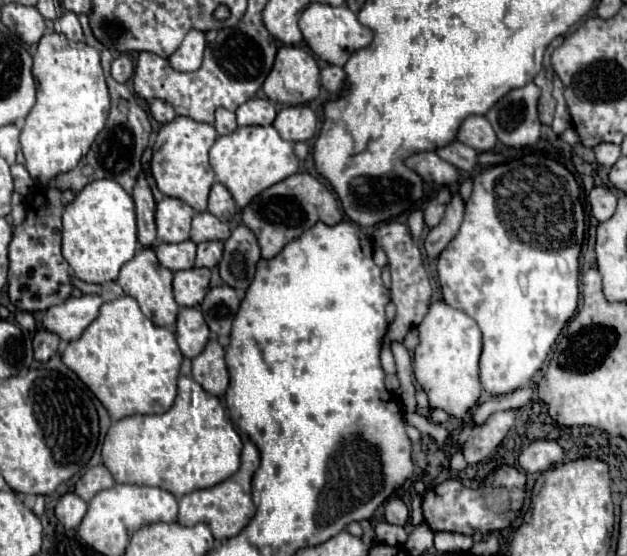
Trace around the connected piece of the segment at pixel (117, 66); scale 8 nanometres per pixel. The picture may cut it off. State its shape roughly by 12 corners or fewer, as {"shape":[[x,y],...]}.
{"shape":[[127,55],[111,65],[115,81],[127,83],[133,75],[133,61]]}

